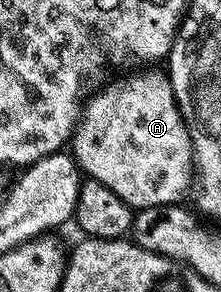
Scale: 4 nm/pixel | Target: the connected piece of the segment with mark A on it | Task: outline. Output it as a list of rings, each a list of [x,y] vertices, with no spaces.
[[[141,71],[138,77],[130,81],[117,81],[106,87],[102,93],[88,98],[77,131],[71,142],[71,153],[76,158],[82,174],[86,178],[111,187],[123,203],[130,205],[134,211],[175,205],[190,196],[195,184],[195,166],[193,163],[193,144],[189,128],[177,105],[175,91],[169,82],[168,72]]]

